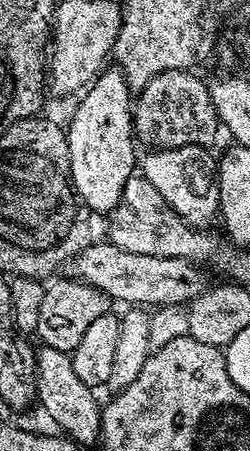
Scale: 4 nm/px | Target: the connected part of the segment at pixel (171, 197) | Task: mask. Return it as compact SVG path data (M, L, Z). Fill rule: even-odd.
M187 146L177 149L150 149L150 154L140 159L140 173L155 188L155 192L159 192L159 196L163 196L168 204L185 222L190 226L205 228L208 222L218 217L221 202L220 188L218 186L218 159L213 158L213 150L203 146Z

